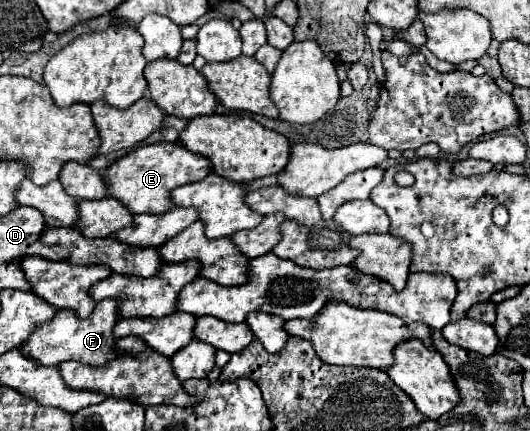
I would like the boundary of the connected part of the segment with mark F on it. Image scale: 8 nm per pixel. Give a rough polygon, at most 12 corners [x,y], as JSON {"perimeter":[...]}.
{"perimeter":[[115,300],[89,318],[57,310],[21,344],[41,366],[77,360],[103,366],[113,358]]}

